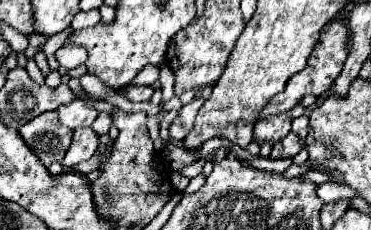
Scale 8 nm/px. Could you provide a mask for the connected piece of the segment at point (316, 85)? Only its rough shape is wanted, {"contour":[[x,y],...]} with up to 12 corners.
{"contour":[[343,22],[323,28],[307,66],[263,110],[287,112],[321,96],[349,54]]}

